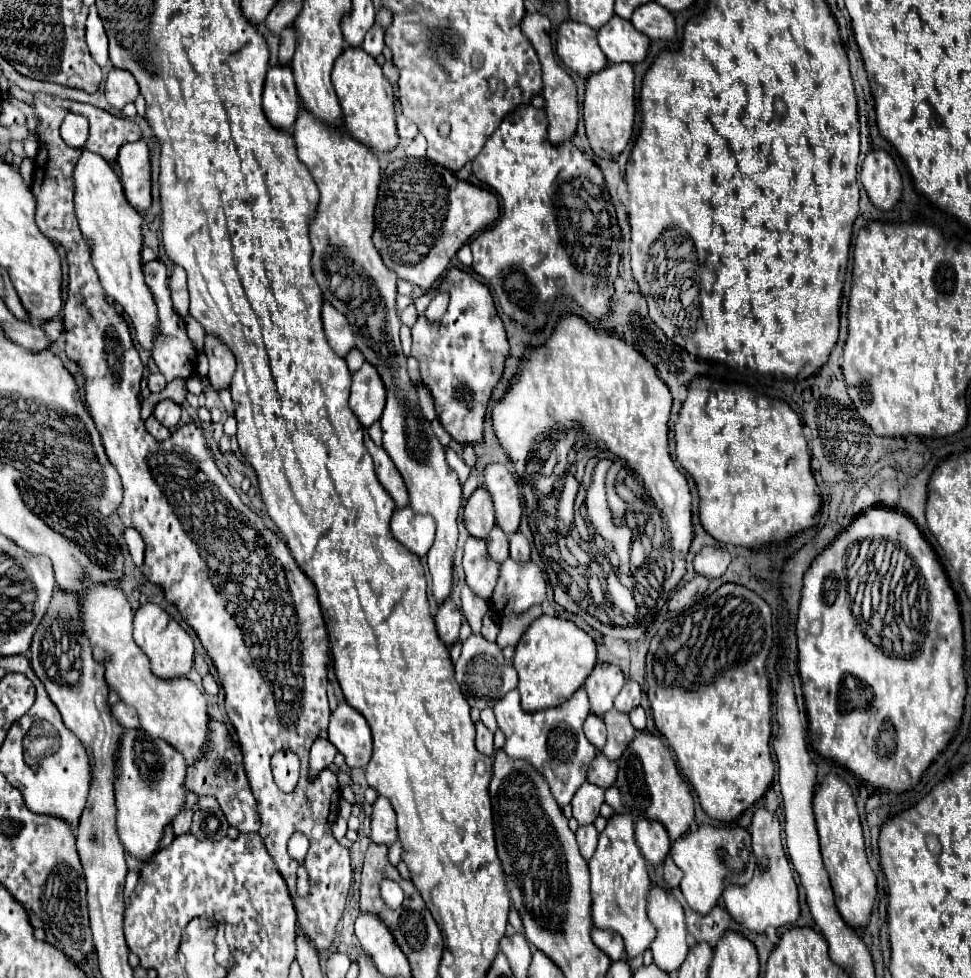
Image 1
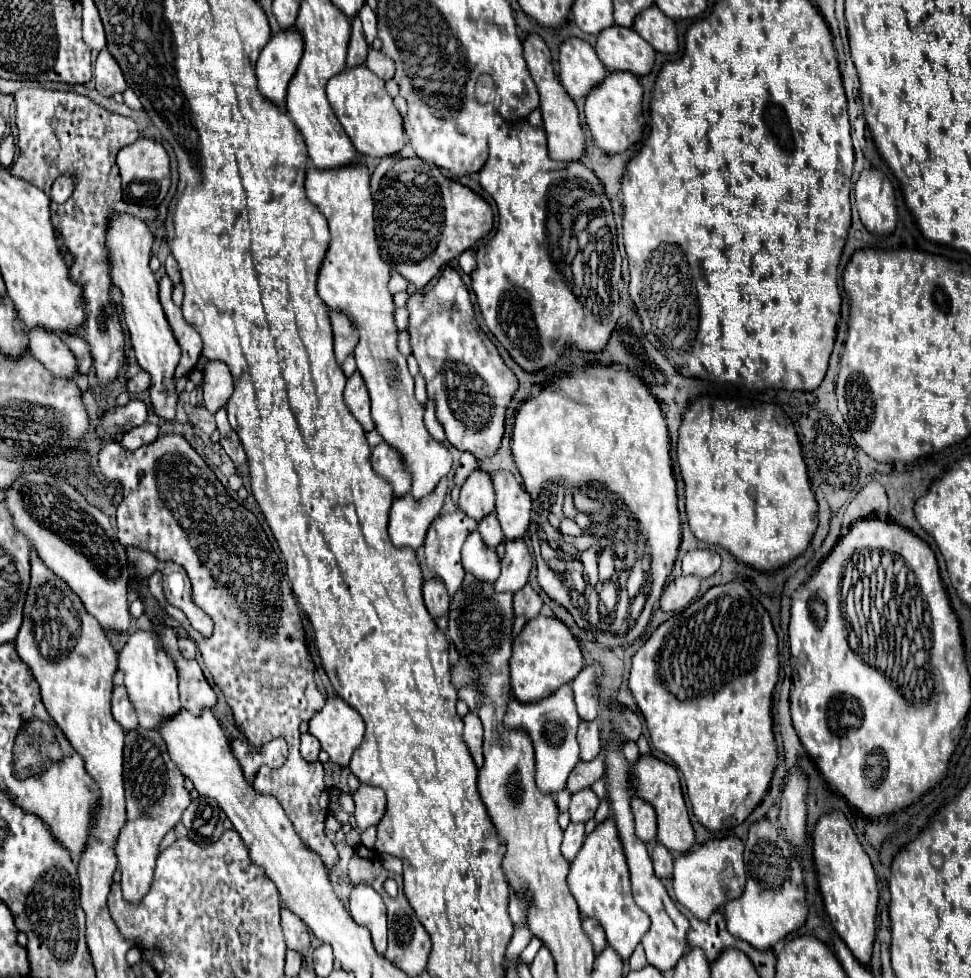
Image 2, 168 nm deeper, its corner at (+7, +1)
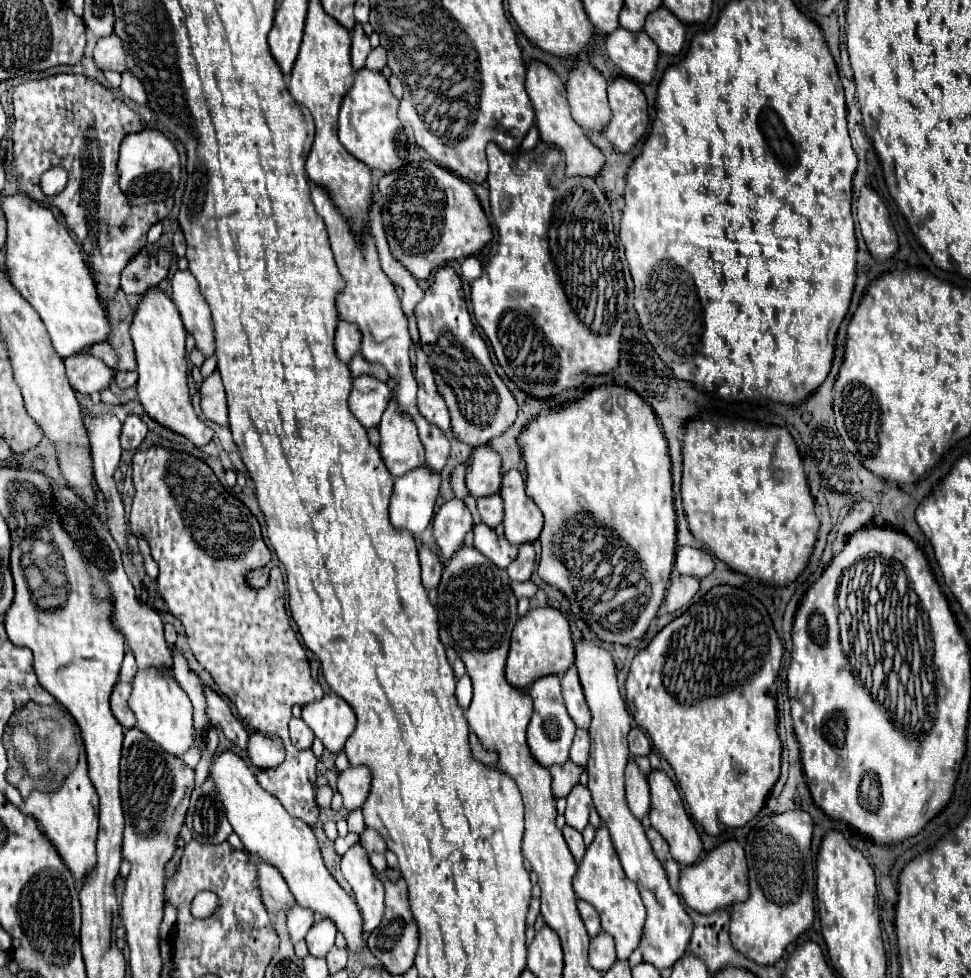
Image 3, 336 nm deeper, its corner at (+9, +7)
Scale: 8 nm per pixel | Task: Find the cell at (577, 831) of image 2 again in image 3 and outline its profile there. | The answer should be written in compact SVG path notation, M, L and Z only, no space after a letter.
M568 824L562 828L562 834L564 834L564 840L566 840L566 844L568 844L574 860L580 862L582 856L584 856L584 850L586 850L584 840L582 840L582 834L578 830L572 830L572 826L568 826Z

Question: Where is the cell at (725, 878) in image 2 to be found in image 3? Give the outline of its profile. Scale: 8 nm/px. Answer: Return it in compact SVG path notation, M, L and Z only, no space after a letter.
M728 840L712 848L696 864L690 864L688 868L680 870L678 886L680 886L680 894L684 902L700 914L712 914L712 910L728 908L734 902L746 900L748 898L748 866L746 866L744 848L736 840Z

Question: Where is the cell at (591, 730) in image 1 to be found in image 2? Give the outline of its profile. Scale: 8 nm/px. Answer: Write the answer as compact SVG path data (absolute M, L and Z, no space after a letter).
M580 722L578 728L578 744L580 744L580 760L592 760L600 754L600 728L598 722Z

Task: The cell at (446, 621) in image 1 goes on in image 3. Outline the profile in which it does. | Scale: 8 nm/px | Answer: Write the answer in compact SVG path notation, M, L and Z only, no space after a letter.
M420 548L420 566L422 566L422 584L426 590L432 590L440 584L442 572L444 572L444 564L440 562L440 558L428 550L428 548Z

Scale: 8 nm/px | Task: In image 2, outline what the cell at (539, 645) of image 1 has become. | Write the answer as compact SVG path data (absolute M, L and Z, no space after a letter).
M536 616L526 622L522 632L514 638L512 658L510 658L510 678L512 694L518 702L532 702L548 692L554 692L558 686L574 680L574 676L584 668L584 656L578 640L558 618Z

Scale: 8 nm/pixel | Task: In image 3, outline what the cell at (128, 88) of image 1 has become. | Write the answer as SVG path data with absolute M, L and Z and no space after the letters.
M114 34L106 36L106 38L100 38L98 44L96 44L96 50L94 50L94 64L102 72L104 70L124 72L126 70L126 66L124 66L124 48L122 48L120 38L116 38Z

